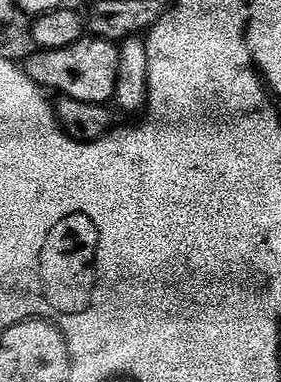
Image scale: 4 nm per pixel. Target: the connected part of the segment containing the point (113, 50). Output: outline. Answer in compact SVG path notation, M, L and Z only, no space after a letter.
M82 36L67 48L33 52L33 55L23 62L23 69L38 87L49 92L54 90L54 95L83 100L87 104L105 104L116 92L119 58L120 52L114 43L104 42L102 38Z

